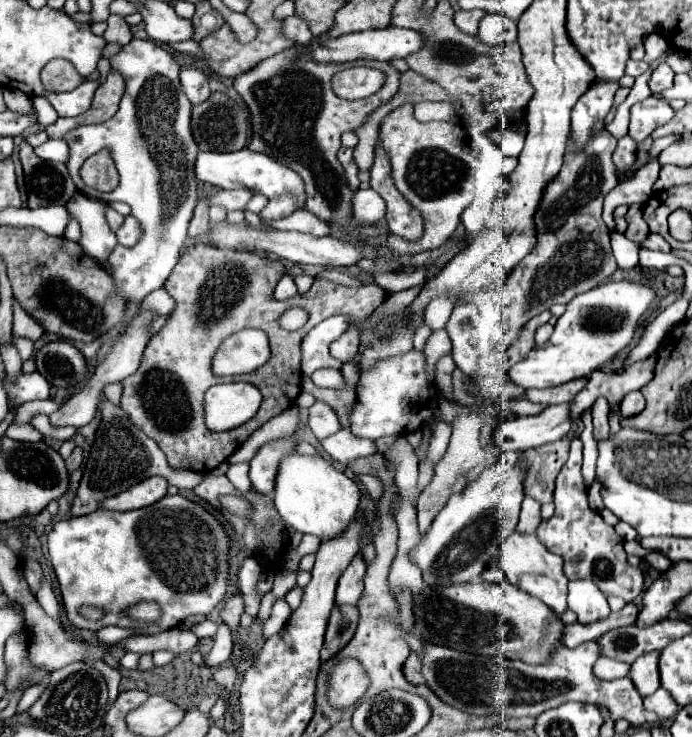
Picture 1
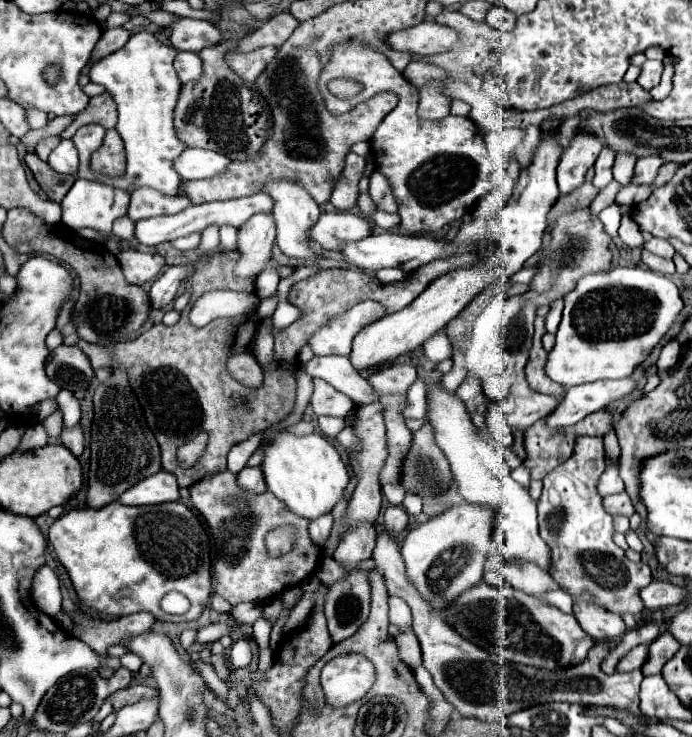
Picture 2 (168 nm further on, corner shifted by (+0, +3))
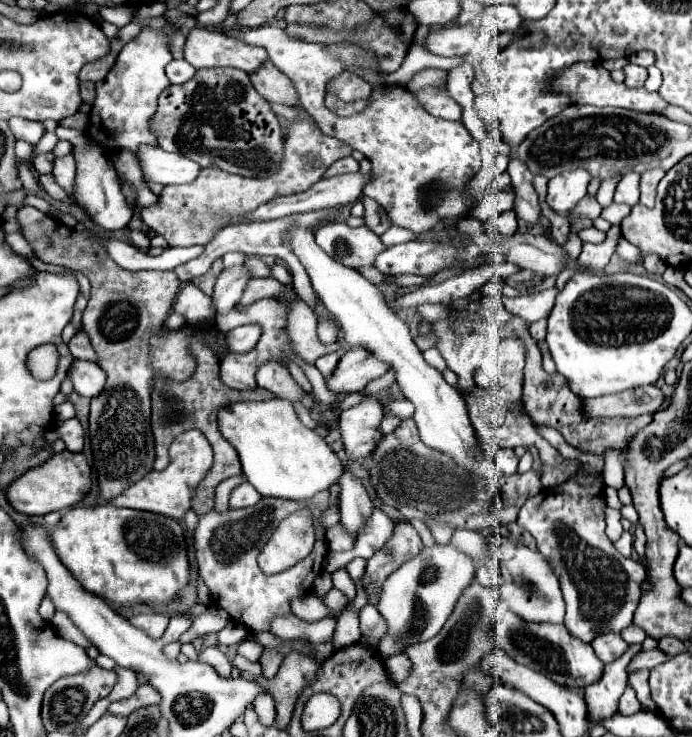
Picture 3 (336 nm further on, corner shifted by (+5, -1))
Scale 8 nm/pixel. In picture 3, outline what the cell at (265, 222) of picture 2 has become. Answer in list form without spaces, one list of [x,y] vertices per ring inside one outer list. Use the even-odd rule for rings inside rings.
[[[245,265],[233,267],[229,271],[223,271],[215,283],[213,295],[211,295],[211,307],[215,313],[227,313],[227,309],[233,309],[243,295],[245,283],[249,281]]]

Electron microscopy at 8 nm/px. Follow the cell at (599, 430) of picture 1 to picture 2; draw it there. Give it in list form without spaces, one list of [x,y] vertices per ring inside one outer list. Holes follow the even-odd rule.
[[[588,435],[576,437],[572,457],[544,477],[544,489],[542,489],[542,495],[538,501],[540,535],[552,549],[552,573],[550,575],[564,589],[568,589],[570,595],[590,591],[602,607],[606,607],[614,613],[640,615],[640,611],[644,607],[638,597],[638,589],[646,587],[652,581],[652,573],[646,563],[628,561],[624,551],[612,539],[616,533],[614,519],[602,509],[602,497],[596,493],[596,483],[604,471],[604,445],[602,443],[604,443],[604,437],[588,437]]]

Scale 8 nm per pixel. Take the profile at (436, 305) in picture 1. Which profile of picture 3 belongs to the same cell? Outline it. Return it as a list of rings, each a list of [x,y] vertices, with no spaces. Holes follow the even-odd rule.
[[[437,347],[427,349],[427,351],[423,353],[423,357],[425,357],[425,361],[427,361],[429,365],[433,365],[435,369],[439,369],[439,371],[445,371],[445,369],[447,369],[447,365],[445,365],[445,361],[443,361],[443,357],[441,357],[441,353],[439,353]]]

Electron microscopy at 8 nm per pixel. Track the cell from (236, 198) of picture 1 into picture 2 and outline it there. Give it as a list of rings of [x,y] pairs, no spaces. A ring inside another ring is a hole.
[[[230,225],[220,227],[220,243],[224,249],[234,249],[236,247],[236,229],[232,229]]]

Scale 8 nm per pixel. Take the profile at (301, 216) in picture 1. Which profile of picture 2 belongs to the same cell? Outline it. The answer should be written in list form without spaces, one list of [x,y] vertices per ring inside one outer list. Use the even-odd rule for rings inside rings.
[[[336,211],[320,213],[316,225],[308,231],[308,237],[320,243],[324,249],[336,251],[346,241],[358,241],[362,237],[368,237],[370,231],[372,227],[364,217],[352,215],[348,211]]]

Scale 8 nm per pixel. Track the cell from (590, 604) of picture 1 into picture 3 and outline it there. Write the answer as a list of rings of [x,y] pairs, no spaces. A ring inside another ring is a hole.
[[[609,631],[609,633],[601,633],[599,637],[595,637],[595,641],[591,643],[591,647],[595,649],[595,655],[603,663],[611,663],[611,661],[619,659],[627,651],[629,645],[621,639],[621,635]]]

